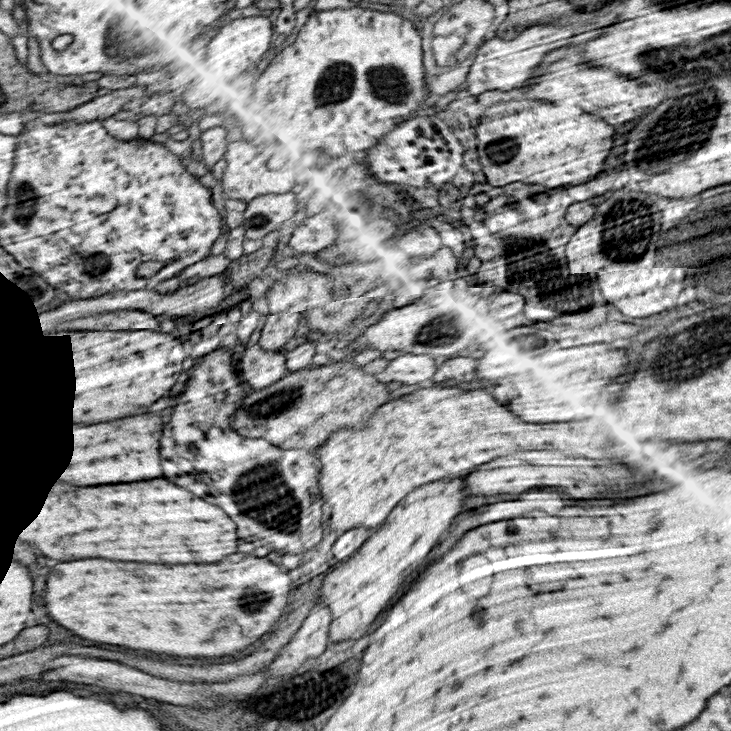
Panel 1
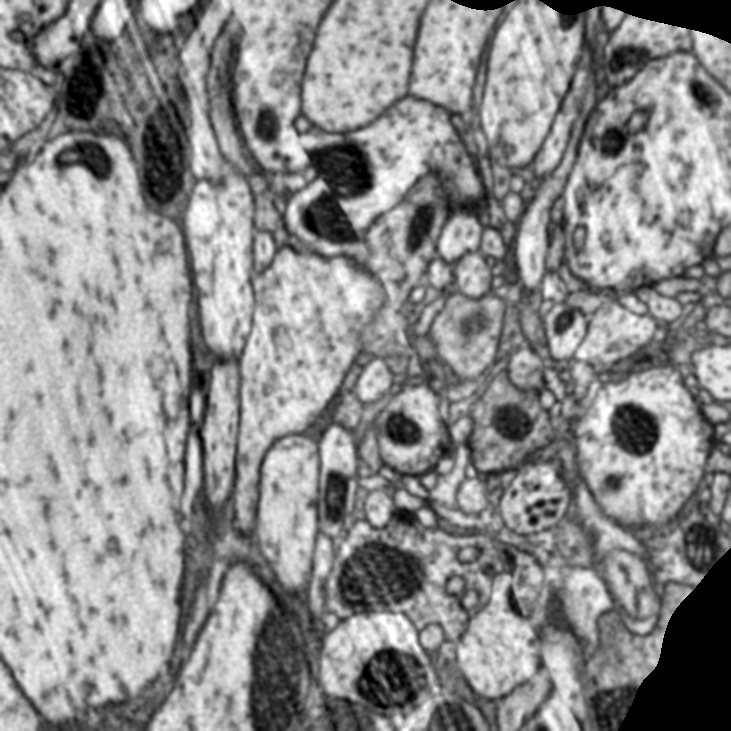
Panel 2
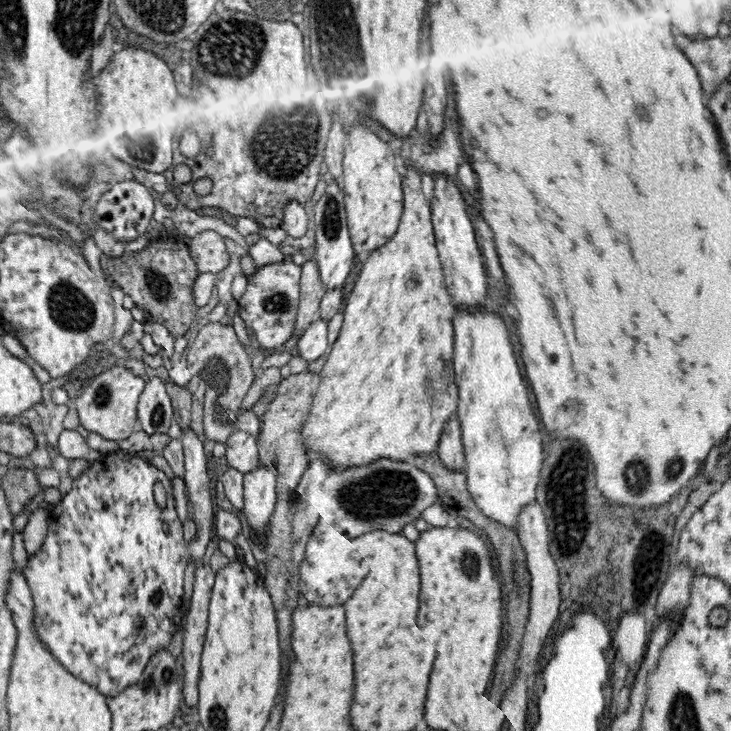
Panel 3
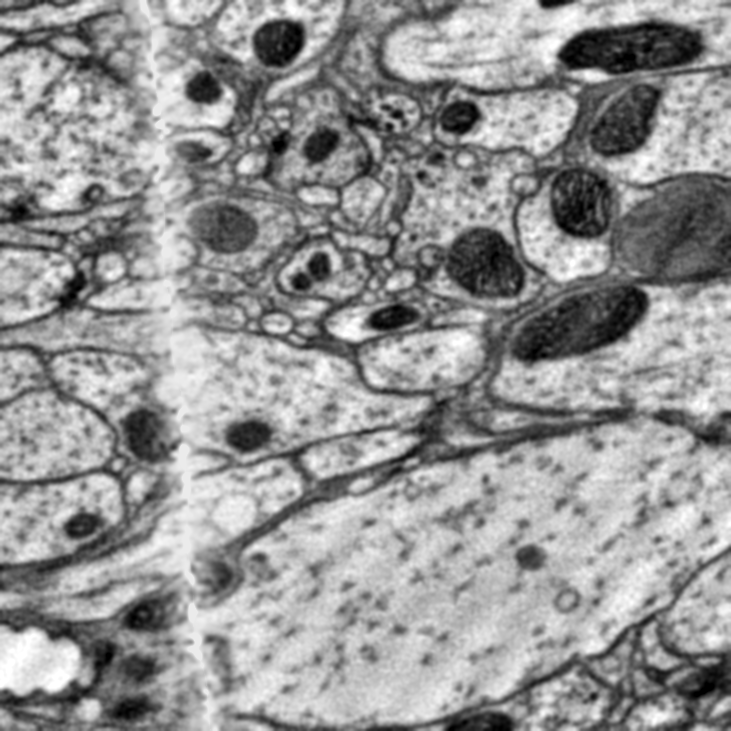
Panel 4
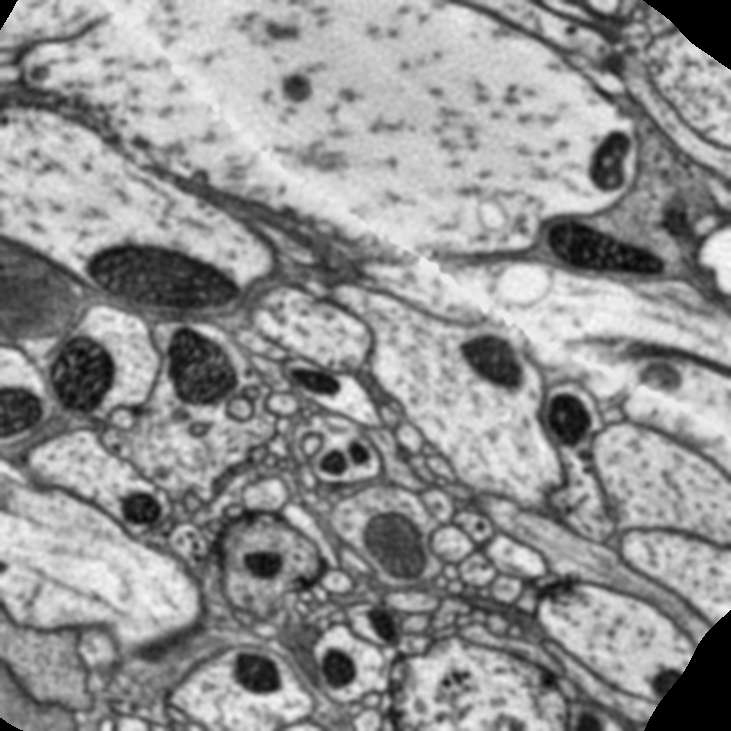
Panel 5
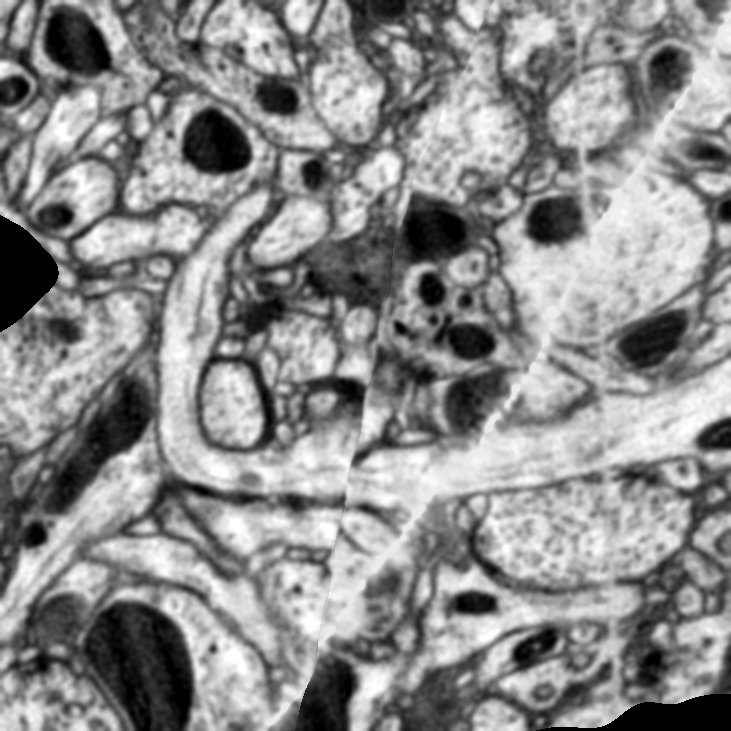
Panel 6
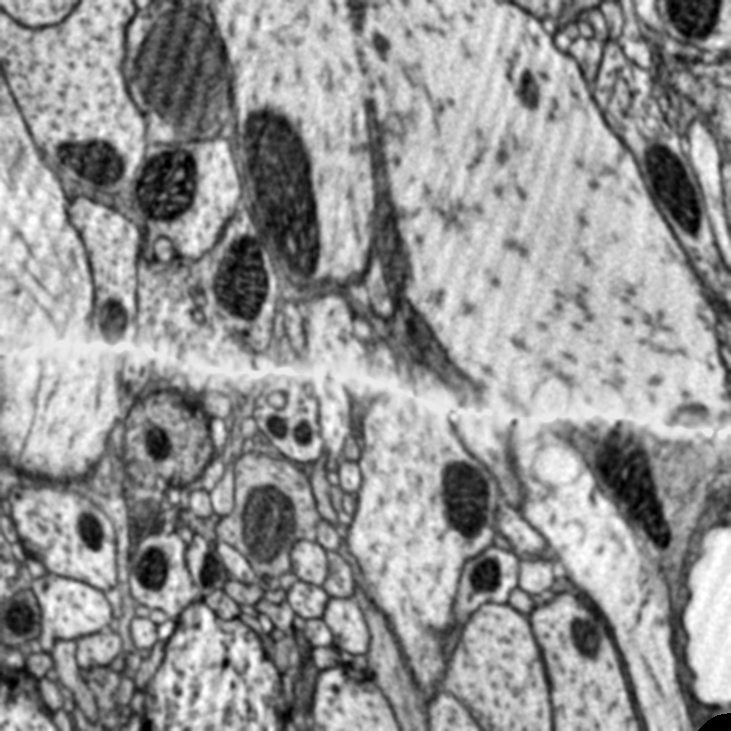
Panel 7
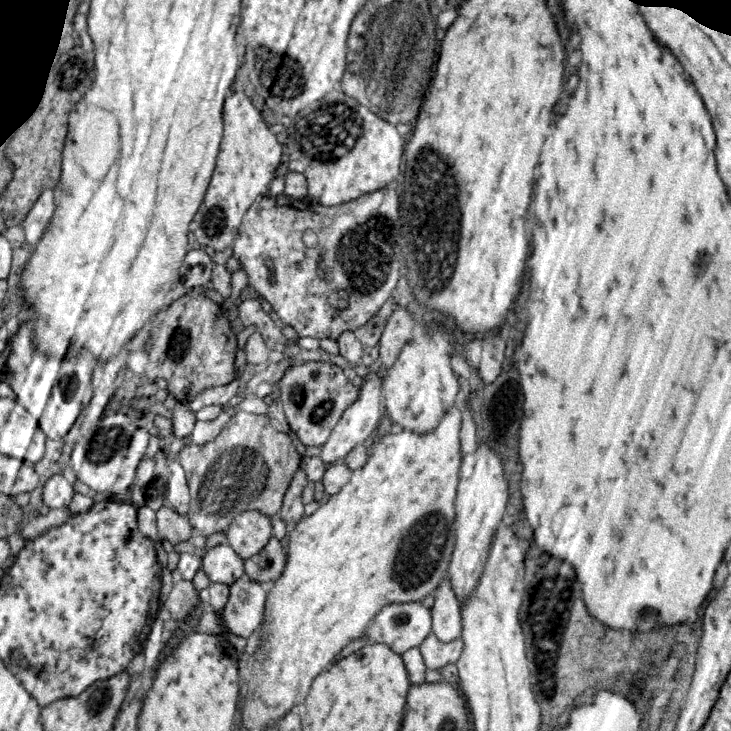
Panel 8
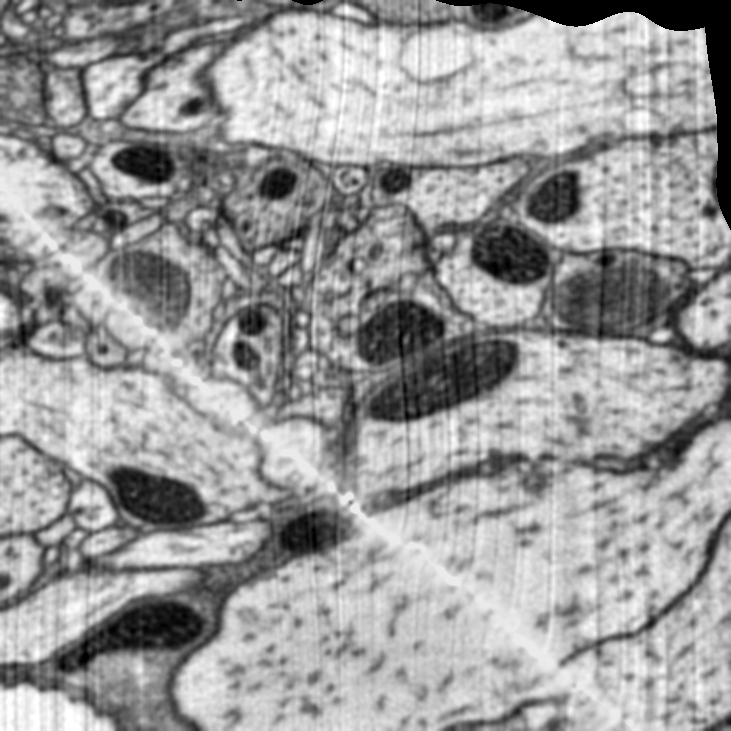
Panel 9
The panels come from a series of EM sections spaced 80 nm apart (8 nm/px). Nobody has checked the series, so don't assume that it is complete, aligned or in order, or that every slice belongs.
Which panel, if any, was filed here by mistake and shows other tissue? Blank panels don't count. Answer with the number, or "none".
6

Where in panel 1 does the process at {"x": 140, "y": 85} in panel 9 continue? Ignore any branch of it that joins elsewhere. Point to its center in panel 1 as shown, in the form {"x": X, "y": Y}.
{"x": 238, "y": 45}

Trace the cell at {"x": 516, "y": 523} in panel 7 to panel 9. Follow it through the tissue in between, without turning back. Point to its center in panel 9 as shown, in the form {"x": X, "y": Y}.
{"x": 99, "y": 544}

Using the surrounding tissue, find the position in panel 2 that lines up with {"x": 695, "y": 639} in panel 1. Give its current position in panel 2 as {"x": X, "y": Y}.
{"x": 26, "y": 544}

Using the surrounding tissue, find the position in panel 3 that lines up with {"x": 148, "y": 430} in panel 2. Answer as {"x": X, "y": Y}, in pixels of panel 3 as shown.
{"x": 542, "y": 230}

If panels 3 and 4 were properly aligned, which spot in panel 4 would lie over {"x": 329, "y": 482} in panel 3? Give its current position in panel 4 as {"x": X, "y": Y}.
{"x": 155, "y": 385}

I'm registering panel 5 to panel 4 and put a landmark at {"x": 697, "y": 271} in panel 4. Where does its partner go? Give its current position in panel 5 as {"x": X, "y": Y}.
{"x": 23, "y": 254}

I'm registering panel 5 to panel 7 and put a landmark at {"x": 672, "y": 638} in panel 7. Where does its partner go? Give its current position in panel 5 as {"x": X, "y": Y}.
{"x": 728, "y": 312}

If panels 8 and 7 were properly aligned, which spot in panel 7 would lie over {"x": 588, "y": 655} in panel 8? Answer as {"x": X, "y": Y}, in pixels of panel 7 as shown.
{"x": 680, "y": 476}

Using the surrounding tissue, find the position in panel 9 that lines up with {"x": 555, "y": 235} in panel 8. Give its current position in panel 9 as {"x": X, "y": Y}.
{"x": 484, "y": 495}

